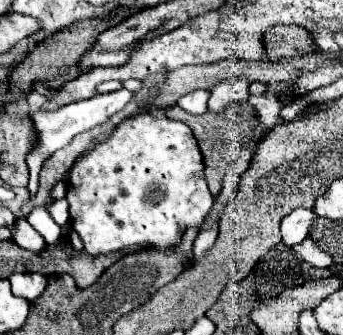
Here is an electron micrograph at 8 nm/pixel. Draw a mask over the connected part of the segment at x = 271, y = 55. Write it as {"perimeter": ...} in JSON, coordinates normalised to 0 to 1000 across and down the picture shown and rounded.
{"perimeter":[[[799,78],[776,96],[770,137],[781,179],[822,179],[834,167],[886,167],[927,155],[904,96],[875,78]]]}

